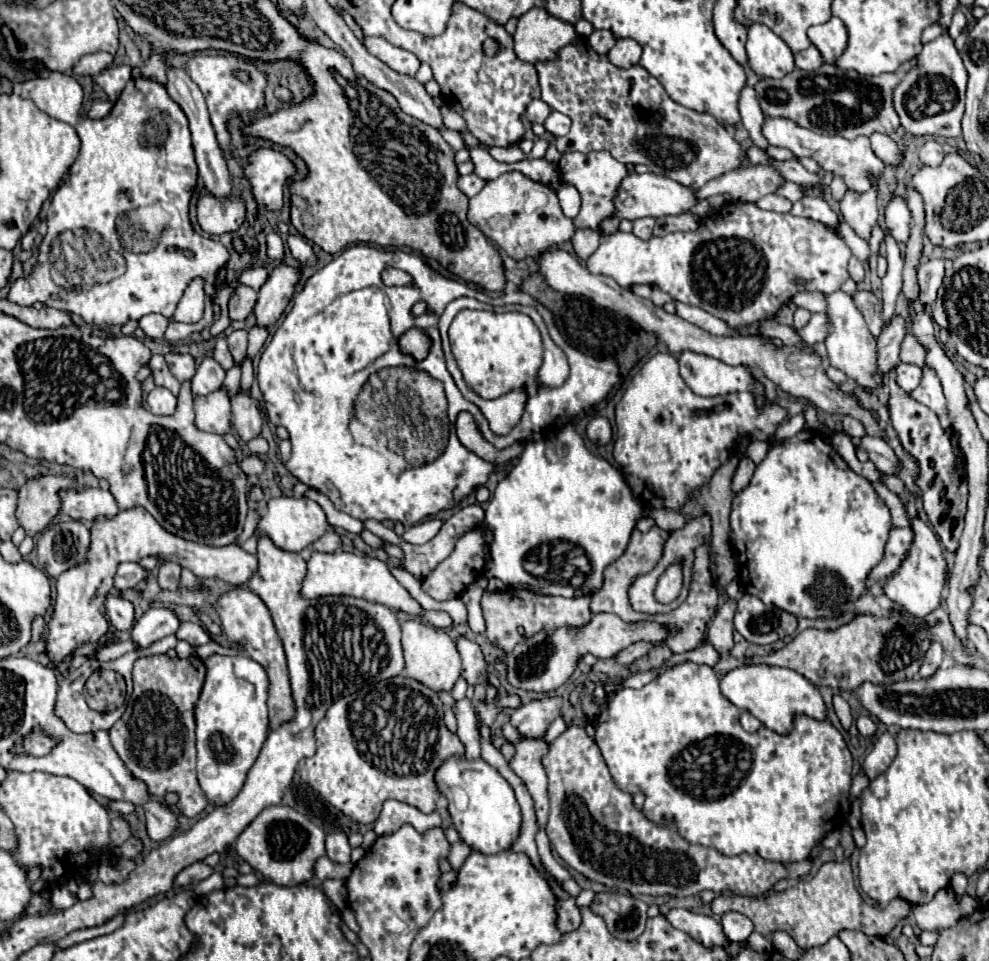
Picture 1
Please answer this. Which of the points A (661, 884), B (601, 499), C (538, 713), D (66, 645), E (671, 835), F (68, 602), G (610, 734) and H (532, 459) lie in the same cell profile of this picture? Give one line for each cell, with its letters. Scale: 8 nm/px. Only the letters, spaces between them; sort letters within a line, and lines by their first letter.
A E
B H
C
D F
G

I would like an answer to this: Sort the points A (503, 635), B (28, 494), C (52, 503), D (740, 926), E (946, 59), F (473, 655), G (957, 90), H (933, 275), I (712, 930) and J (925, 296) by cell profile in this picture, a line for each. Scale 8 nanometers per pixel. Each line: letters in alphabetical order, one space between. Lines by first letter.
A
B C
D
E G
F
H J
I

